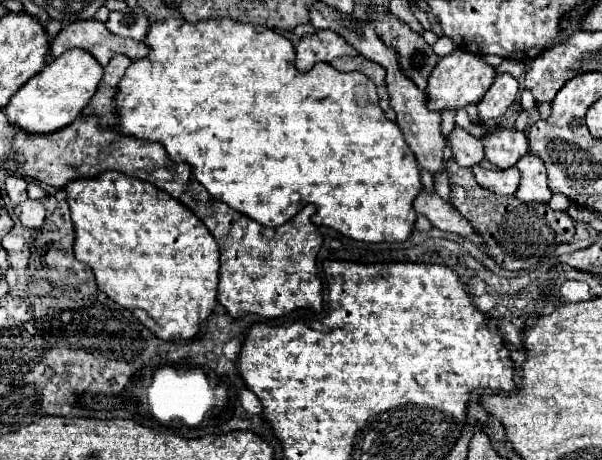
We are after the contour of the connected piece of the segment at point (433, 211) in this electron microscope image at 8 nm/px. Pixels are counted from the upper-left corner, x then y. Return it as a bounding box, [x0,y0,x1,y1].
[413,191,475,237]

